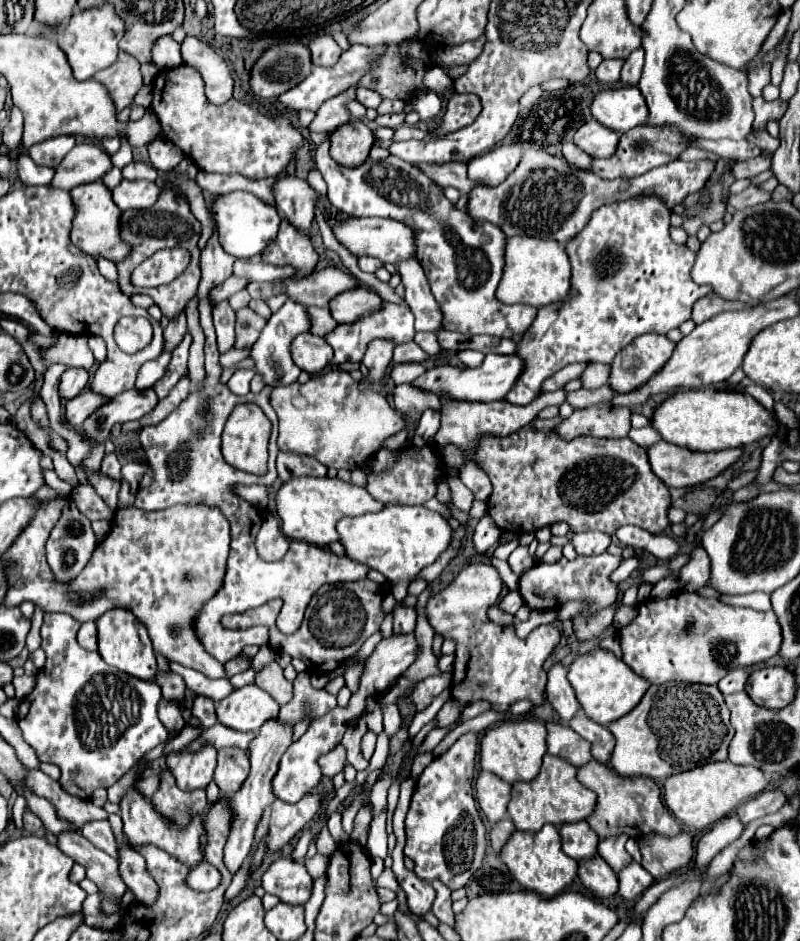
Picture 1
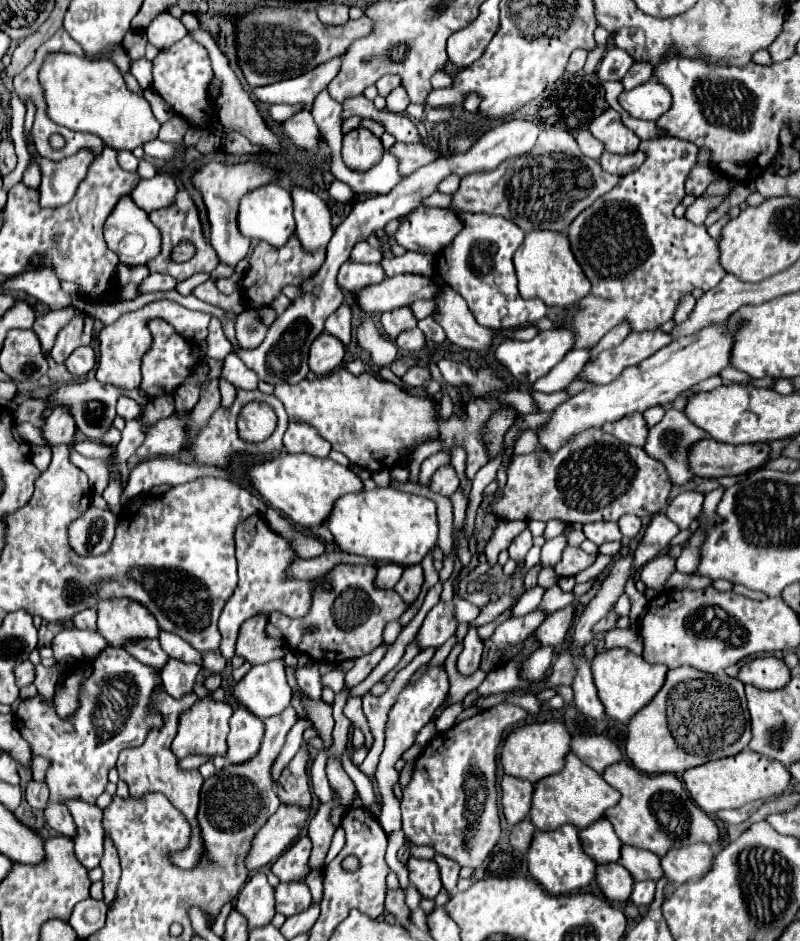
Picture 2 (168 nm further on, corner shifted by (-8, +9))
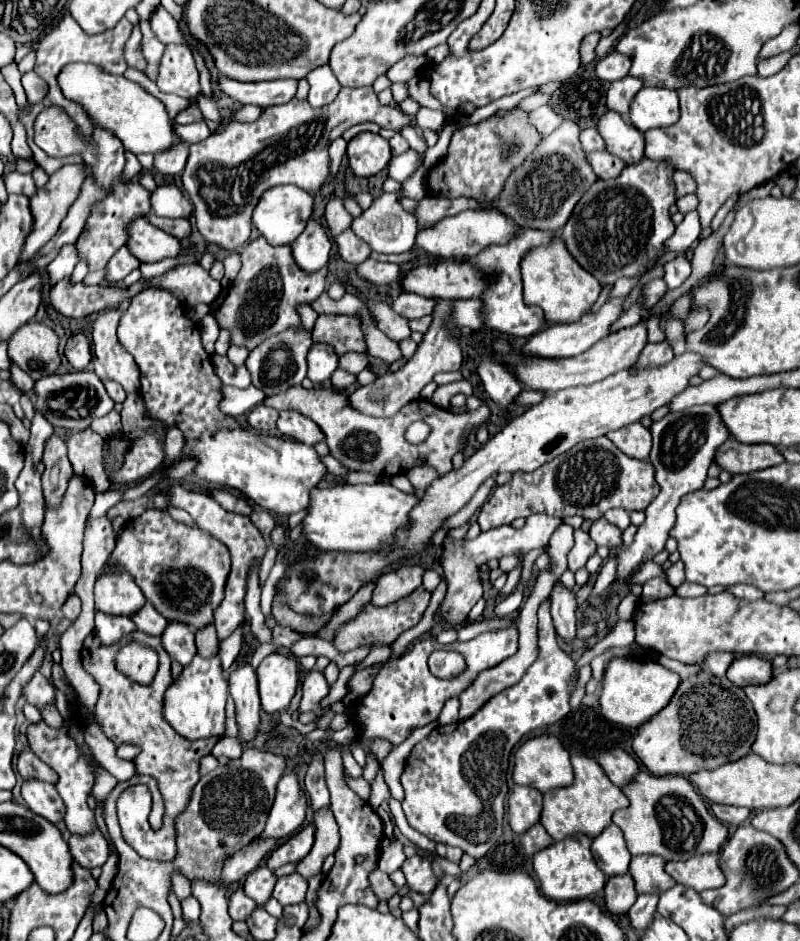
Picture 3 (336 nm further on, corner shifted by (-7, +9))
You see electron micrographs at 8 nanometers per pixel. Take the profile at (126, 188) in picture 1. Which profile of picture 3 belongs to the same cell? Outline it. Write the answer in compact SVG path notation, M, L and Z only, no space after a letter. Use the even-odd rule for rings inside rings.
M163 184L151 192L151 210L163 218L187 218L193 206L175 184Z

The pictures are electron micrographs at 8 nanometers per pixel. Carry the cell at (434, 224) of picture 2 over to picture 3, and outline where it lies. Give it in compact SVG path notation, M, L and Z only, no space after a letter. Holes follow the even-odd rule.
M465 210L465 212L459 212L457 216L447 216L433 226L419 228L415 246L439 258L461 260L461 258L475 256L477 252L481 252L481 248L487 248L489 244L505 244L515 236L515 232L517 232L517 226L513 224L513 220L507 220L507 216L497 210L479 210L479 212Z

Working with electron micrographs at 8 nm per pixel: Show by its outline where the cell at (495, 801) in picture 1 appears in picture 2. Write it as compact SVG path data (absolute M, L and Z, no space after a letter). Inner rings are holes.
M508 774L502 776L502 812L510 826L522 822L528 816L532 794L534 794L532 782Z

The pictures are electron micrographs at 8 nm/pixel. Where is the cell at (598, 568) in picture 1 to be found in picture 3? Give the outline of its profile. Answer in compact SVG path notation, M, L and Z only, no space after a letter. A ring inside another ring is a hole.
M577 530L577 532L575 532L575 546L571 548L571 552L569 552L569 556L567 556L567 560L569 560L569 570L571 570L571 572L577 572L579 568L585 568L585 562L587 562L589 556L595 552L595 548L597 548L597 546L595 546L593 540L589 538L589 534Z

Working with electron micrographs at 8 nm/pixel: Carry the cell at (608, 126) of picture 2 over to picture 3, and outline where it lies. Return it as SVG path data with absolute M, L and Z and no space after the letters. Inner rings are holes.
M605 112L597 124L597 130L605 140L607 150L625 164L633 164L643 156L643 134L637 132L637 128L633 128L629 122L623 122L617 112Z

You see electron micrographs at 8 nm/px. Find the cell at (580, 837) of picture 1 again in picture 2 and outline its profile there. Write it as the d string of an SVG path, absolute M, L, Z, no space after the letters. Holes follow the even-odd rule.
M606 818L596 820L596 824L586 830L580 830L580 842L584 852L598 864L612 864L620 860L622 842Z

